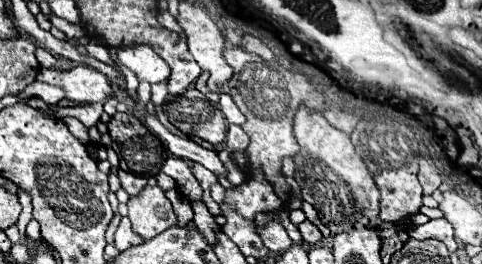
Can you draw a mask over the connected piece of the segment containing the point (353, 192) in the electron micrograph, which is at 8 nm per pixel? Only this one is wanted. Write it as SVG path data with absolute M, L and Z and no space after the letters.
M300 105L294 115L294 137L300 145L298 155L294 155L294 179L300 185L302 199L318 211L320 221L332 231L332 235L350 231L360 217L368 217L376 227L380 191L350 137L332 127L320 111L308 111L304 105Z

